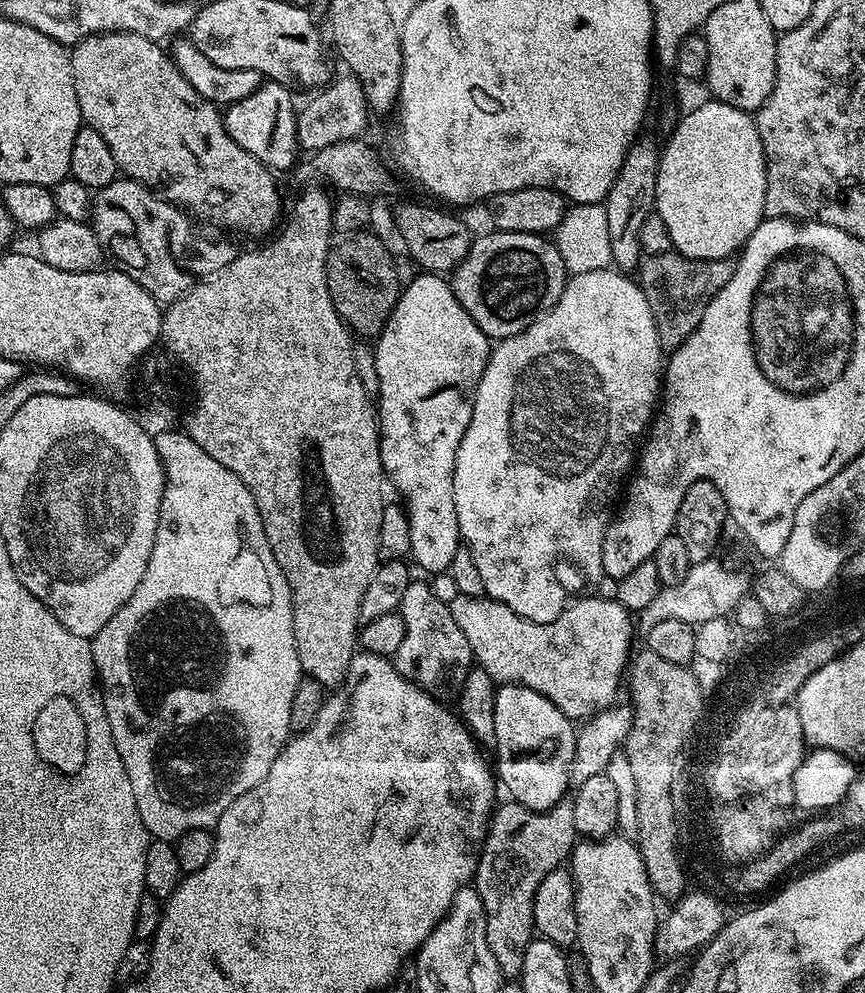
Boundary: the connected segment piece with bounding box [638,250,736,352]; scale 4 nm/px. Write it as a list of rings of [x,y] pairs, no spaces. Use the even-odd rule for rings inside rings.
[[[673,250],[666,254],[650,255],[641,261],[638,283],[646,295],[650,312],[654,315],[655,330],[661,349],[673,351],[697,328],[706,306],[733,278],[736,260],[692,259]]]

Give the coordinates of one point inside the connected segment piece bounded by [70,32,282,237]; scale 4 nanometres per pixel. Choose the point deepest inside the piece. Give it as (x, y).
(163, 134)

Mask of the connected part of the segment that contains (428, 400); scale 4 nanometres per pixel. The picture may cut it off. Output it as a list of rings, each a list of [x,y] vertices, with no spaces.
[[[418,275],[403,285],[386,326],[374,340],[380,387],[378,427],[382,466],[391,487],[393,484],[400,491],[399,499],[408,513],[411,559],[416,559],[417,566],[425,568],[428,574],[435,574],[448,570],[454,550],[462,546],[454,506],[454,462],[462,434],[470,426],[476,387],[488,365],[490,338],[466,314],[443,275]]]

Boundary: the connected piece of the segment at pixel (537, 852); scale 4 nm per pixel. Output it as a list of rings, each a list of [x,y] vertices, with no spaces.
[[[565,798],[545,812],[535,812],[515,802],[501,803],[492,813],[488,825],[488,837],[480,850],[480,861],[476,864],[474,887],[482,898],[486,910],[486,942],[490,942],[490,954],[498,962],[501,977],[519,977],[522,961],[526,959],[526,946],[534,939],[534,894],[542,886],[542,878],[550,870],[561,867],[571,857],[572,849],[578,843],[578,833],[574,826],[574,806],[571,799]]]

